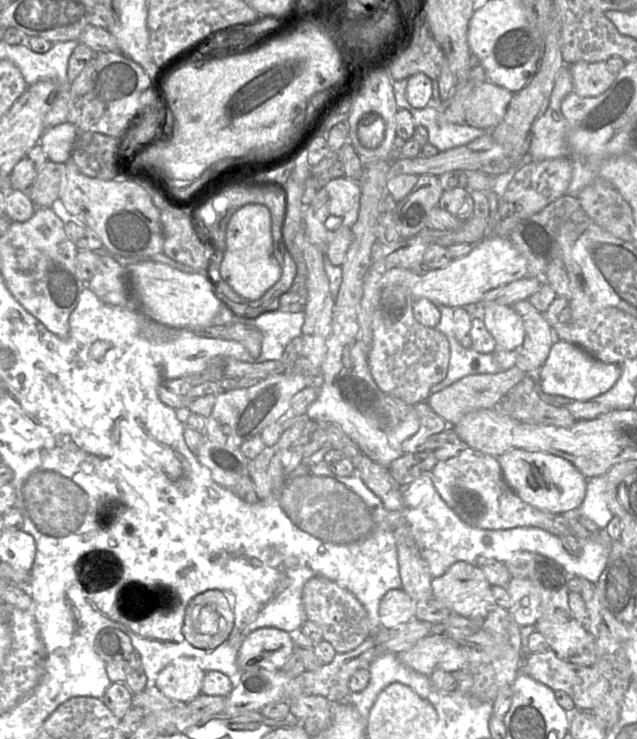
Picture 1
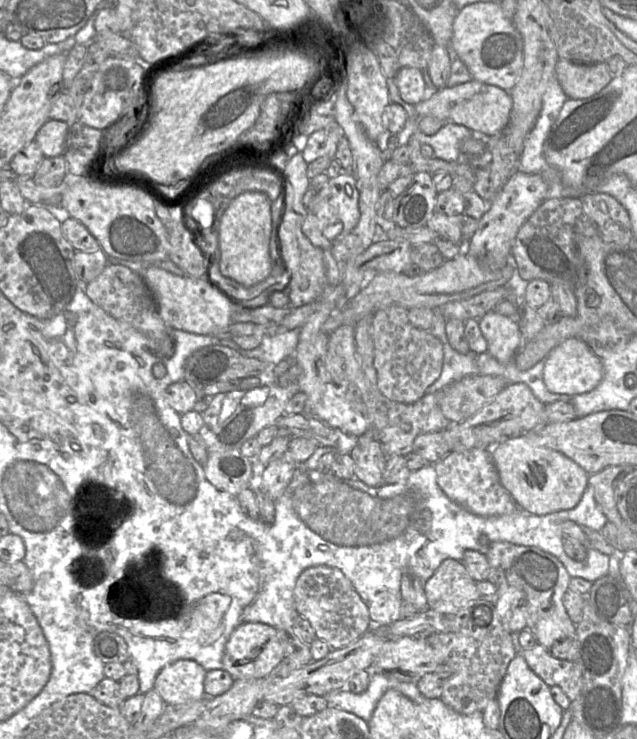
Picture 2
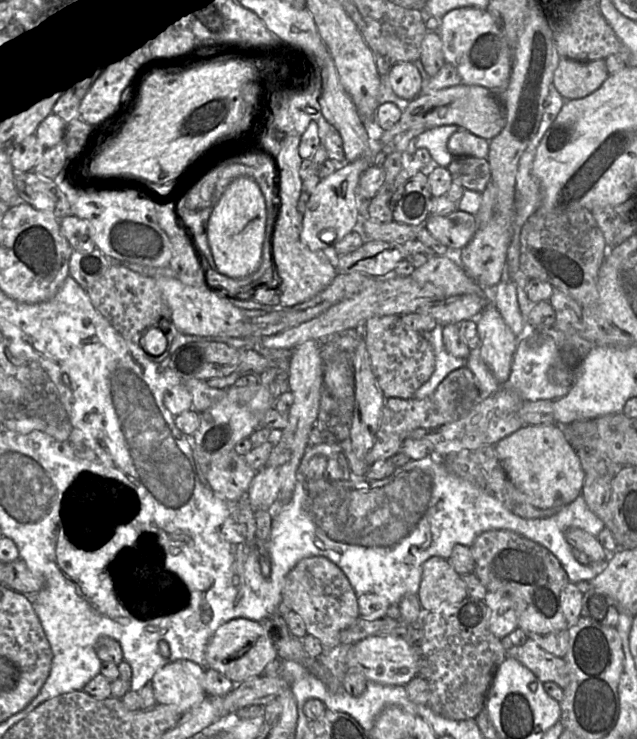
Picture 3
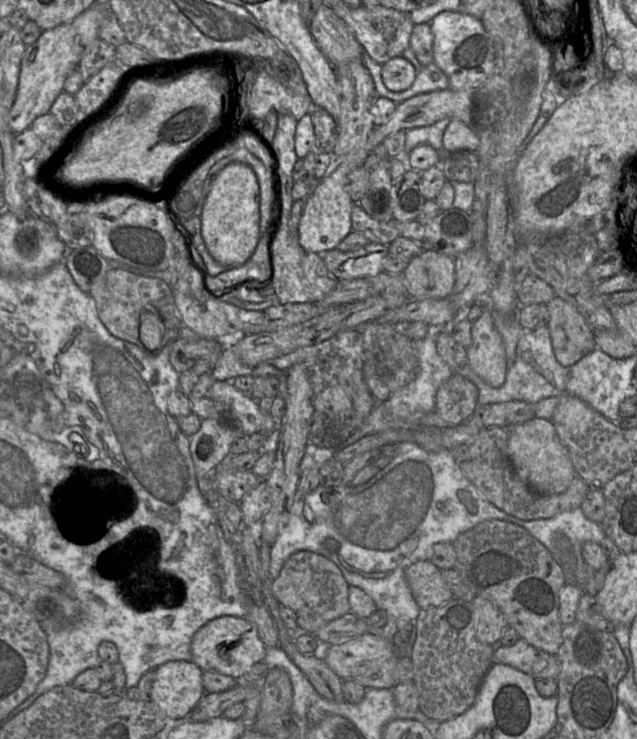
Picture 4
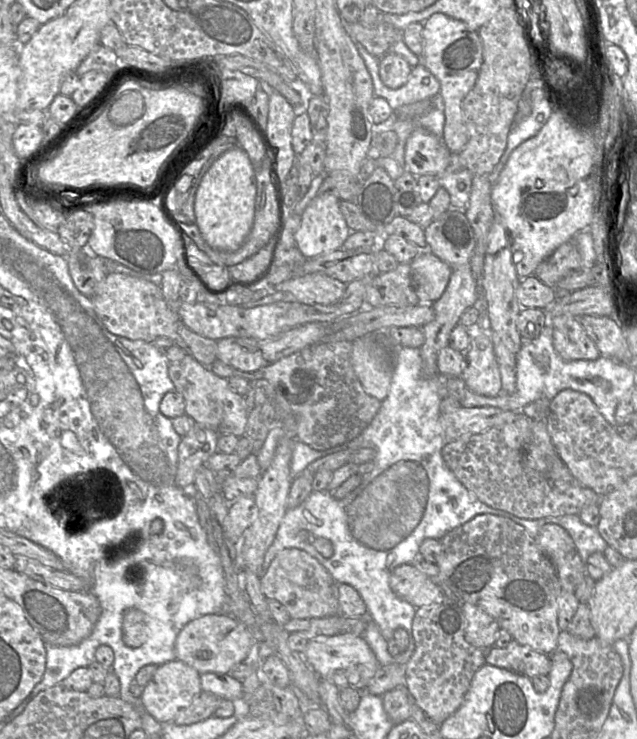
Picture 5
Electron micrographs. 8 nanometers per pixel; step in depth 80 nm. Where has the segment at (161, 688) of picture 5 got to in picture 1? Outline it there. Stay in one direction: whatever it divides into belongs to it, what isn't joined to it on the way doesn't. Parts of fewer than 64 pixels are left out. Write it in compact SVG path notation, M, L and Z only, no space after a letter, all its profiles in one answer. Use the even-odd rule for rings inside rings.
M179 657L159 672L155 689L174 702L188 702L201 694L204 676L193 658Z

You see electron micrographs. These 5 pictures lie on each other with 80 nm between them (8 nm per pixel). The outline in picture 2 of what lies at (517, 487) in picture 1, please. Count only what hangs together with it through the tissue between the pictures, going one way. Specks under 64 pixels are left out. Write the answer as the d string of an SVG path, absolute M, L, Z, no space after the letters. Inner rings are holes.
M520 434L494 445L490 455L500 482L521 510L547 515L574 508L588 487L589 474L561 452L538 442L536 436Z

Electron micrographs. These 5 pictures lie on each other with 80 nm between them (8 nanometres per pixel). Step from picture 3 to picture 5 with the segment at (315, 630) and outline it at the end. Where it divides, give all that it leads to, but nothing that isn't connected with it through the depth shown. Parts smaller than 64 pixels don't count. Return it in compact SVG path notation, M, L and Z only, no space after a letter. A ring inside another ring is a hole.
M286 548L280 551L276 557L272 560L270 566L267 568L267 570L263 570L262 565L262 574L260 577L261 580L261 588L266 596L267 599L275 599L279 601L282 605L285 606L287 609L289 615L291 618L294 619L309 619L309 618L324 618L324 617L331 617L336 615L341 615L340 613L340 607L339 607L339 601L337 597L337 585L334 581L333 577L330 575L330 573L327 571L327 569L313 556L311 556L309 553L307 553L304 550L298 549L298 548Z

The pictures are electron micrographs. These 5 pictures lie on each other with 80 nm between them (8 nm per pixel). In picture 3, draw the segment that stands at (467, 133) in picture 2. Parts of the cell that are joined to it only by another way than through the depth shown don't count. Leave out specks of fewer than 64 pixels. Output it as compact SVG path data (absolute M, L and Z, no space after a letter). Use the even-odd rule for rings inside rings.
M457 125L428 128L412 139L412 145L416 148L426 148L435 163L447 167L454 157L447 149L447 141L458 129L460 127Z

